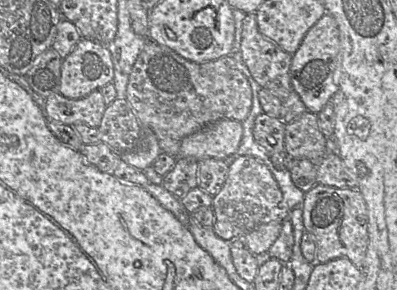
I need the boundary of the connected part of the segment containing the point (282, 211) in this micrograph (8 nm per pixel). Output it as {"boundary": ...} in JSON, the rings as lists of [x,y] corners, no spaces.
{"boundary":[[[239,156],[231,164],[221,191],[213,196],[214,232],[226,241],[243,237],[257,226],[289,218],[282,191],[271,171],[258,159]]]}

